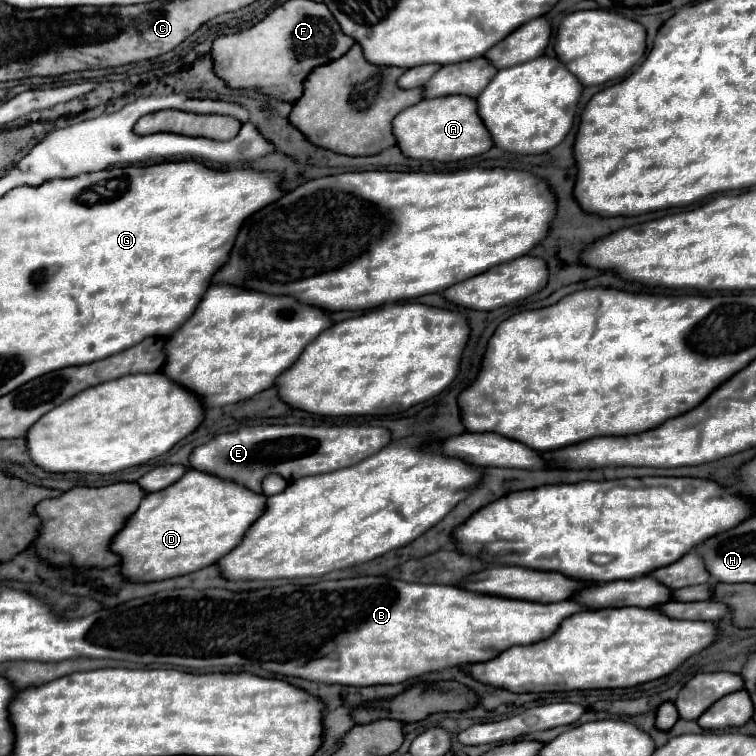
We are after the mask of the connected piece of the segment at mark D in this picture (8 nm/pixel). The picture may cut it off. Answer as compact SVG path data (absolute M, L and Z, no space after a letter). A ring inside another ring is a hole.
M188 470L164 490L146 494L134 518L114 538L114 552L122 558L122 576L130 582L160 582L214 564L234 550L250 524L262 514L266 496L258 496L230 480L218 480Z

